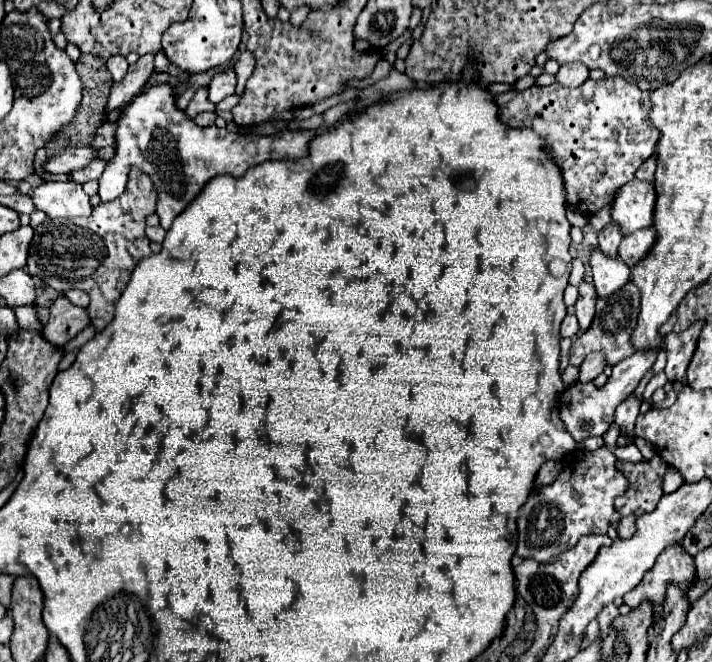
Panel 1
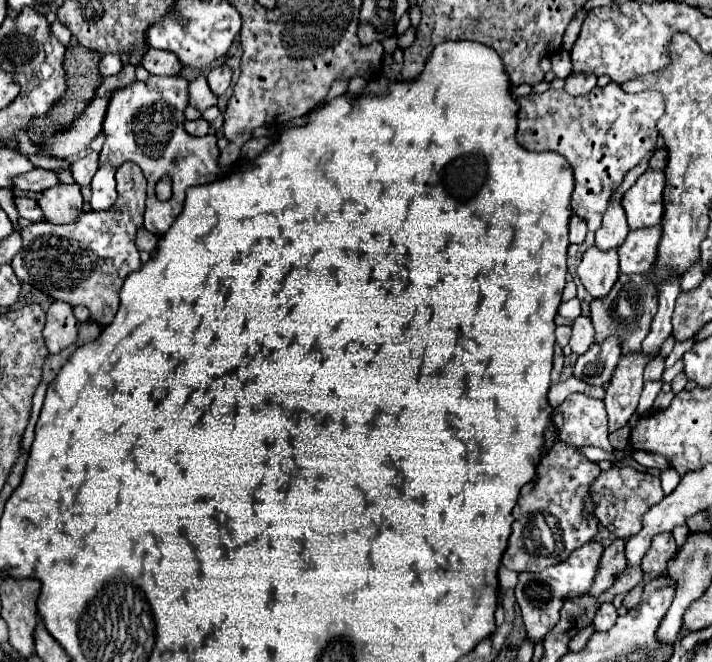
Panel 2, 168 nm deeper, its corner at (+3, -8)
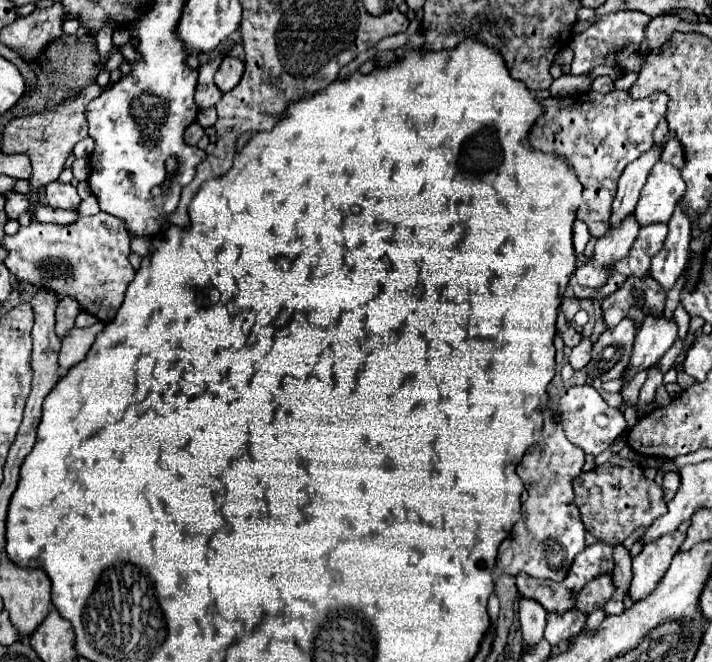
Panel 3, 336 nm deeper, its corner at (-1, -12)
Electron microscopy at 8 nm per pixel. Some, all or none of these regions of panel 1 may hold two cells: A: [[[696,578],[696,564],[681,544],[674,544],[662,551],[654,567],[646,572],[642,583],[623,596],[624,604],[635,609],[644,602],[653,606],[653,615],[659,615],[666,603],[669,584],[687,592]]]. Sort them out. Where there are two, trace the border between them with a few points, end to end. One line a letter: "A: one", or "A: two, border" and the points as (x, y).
A: one

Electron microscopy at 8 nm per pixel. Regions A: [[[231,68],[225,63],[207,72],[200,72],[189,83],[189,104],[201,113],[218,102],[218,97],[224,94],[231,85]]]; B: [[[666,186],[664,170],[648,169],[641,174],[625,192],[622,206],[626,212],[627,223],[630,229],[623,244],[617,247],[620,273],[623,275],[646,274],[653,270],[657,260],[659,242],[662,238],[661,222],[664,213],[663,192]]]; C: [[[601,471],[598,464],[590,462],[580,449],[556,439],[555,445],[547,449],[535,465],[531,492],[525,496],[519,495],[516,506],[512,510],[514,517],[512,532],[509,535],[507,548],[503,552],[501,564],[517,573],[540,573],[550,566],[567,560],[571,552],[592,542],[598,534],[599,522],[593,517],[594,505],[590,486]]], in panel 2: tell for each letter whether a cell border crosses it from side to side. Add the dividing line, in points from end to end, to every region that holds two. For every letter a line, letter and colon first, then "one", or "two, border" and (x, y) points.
A: two, border (205, 72), (208, 87), (217, 97)
B: two, border (659, 225), (644, 227), (630, 230)
C: one

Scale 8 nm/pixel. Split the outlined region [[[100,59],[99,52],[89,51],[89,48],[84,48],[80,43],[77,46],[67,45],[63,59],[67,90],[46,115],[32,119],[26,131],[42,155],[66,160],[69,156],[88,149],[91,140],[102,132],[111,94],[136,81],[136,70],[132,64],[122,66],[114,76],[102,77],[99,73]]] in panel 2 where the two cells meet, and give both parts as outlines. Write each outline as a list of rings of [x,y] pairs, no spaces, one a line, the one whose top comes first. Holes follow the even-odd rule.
[[[80,43],[77,46],[67,45],[63,59],[63,67],[66,72],[67,90],[63,94],[62,99],[55,103],[46,115],[39,116],[30,121],[26,134],[29,135],[32,142],[40,141],[42,137],[49,137],[56,131],[64,131],[70,127],[78,116],[86,111],[87,106],[94,99],[96,89],[98,88],[102,76],[99,73],[99,61],[101,55],[99,52],[89,51],[89,48],[84,48]]]
[[[127,64],[121,67],[118,74],[114,76],[102,77],[101,82],[96,89],[94,99],[86,108],[86,111],[82,115],[78,116],[78,119],[74,120],[74,123],[70,127],[65,128],[64,131],[56,131],[49,137],[42,137],[40,141],[35,142],[35,146],[42,152],[42,155],[49,156],[49,158],[59,158],[59,160],[66,160],[69,156],[80,153],[89,148],[91,140],[93,140],[97,134],[102,132],[102,125],[104,116],[106,116],[106,110],[111,98],[111,94],[119,88],[126,87],[136,81],[135,66]]]

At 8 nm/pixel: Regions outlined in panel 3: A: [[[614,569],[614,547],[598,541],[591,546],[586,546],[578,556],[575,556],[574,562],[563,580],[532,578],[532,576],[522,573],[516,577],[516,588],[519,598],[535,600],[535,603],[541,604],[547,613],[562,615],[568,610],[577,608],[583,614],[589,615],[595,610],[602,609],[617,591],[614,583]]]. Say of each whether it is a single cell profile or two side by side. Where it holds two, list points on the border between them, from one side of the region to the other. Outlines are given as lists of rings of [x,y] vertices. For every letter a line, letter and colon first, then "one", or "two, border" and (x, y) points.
A: two, border (613, 571), (605, 571), (588, 582), (577, 593), (575, 607)

